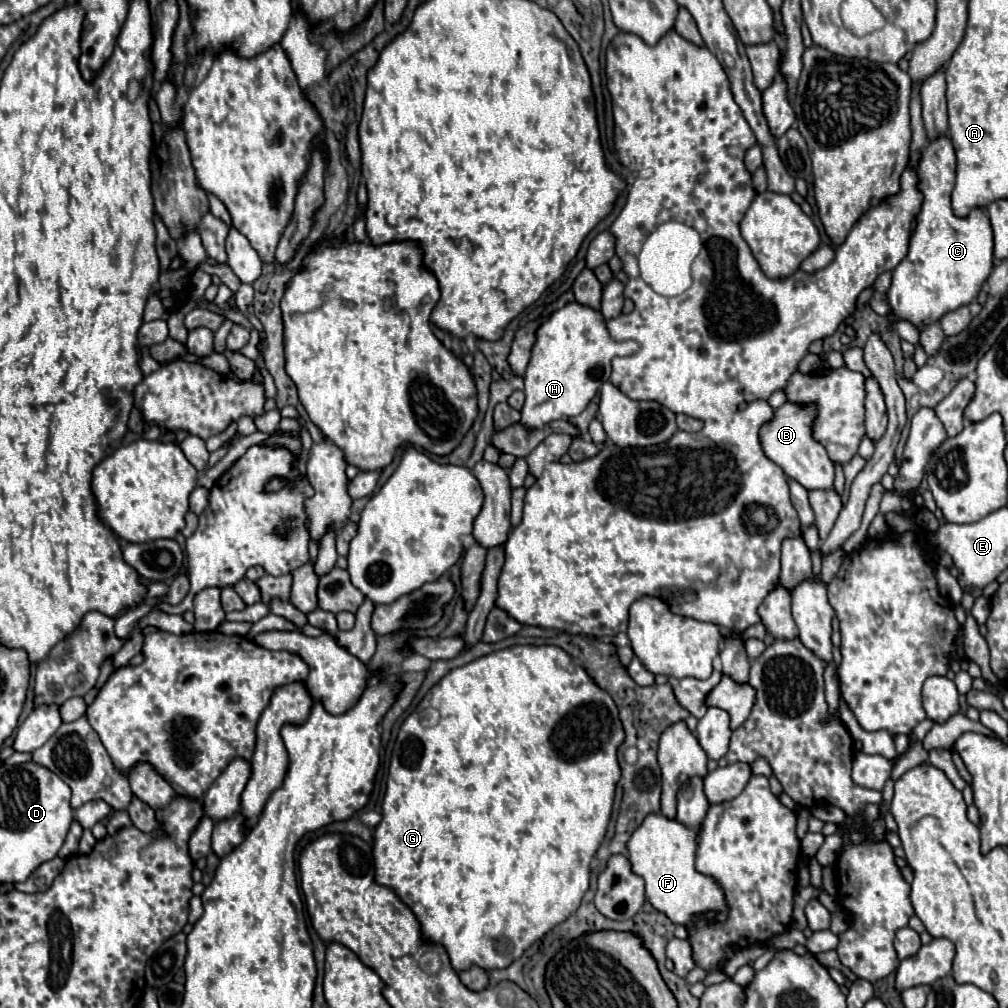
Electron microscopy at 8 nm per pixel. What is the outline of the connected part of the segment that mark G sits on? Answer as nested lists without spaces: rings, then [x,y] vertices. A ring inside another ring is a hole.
[[[510,646],[500,652],[486,654],[462,668],[450,670],[400,726],[388,768],[382,820],[374,828],[374,880],[392,888],[398,898],[416,914],[420,920],[422,942],[442,944],[456,972],[472,968],[472,964],[484,968],[486,972],[508,968],[536,940],[572,916],[588,890],[590,860],[604,840],[614,802],[614,788],[620,778],[618,746],[624,740],[624,730],[612,696],[598,688],[588,678],[584,668],[570,668],[570,664],[570,656],[558,646]],[[560,820],[570,820],[570,830],[562,828]]]

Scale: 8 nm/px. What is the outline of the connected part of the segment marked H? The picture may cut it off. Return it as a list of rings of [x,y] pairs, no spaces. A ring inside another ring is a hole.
[[[570,302],[552,314],[548,322],[538,328],[538,338],[532,348],[532,358],[524,374],[526,402],[520,410],[520,424],[526,428],[546,426],[552,420],[572,418],[580,414],[600,388],[600,380],[590,376],[592,370],[602,370],[602,378],[610,374],[610,360],[614,356],[630,356],[634,342],[614,342],[604,330],[604,318],[600,312]]]

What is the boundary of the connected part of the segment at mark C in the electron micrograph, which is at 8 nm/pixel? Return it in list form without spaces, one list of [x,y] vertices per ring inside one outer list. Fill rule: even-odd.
[[[940,136],[932,140],[922,152],[918,166],[920,190],[924,194],[922,210],[916,216],[916,230],[910,238],[910,250],[906,258],[892,270],[892,282],[886,292],[890,306],[890,322],[912,322],[918,330],[928,320],[940,320],[946,312],[970,304],[982,284],[992,272],[992,226],[980,208],[974,208],[966,218],[958,218],[950,206],[950,192],[954,188],[956,154],[950,138]]]

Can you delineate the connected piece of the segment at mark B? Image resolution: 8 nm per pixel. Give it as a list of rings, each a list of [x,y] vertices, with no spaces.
[[[784,404],[776,410],[774,418],[760,430],[760,440],[764,454],[778,464],[784,474],[796,482],[800,482],[806,490],[832,490],[834,486],[834,464],[826,454],[826,448],[812,438],[812,422],[816,416],[814,404],[798,406],[798,404]]]

